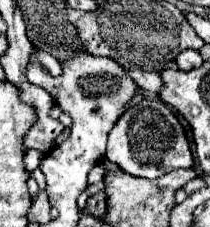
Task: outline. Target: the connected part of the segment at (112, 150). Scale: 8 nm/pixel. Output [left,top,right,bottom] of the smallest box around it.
[105,100,193,178]

